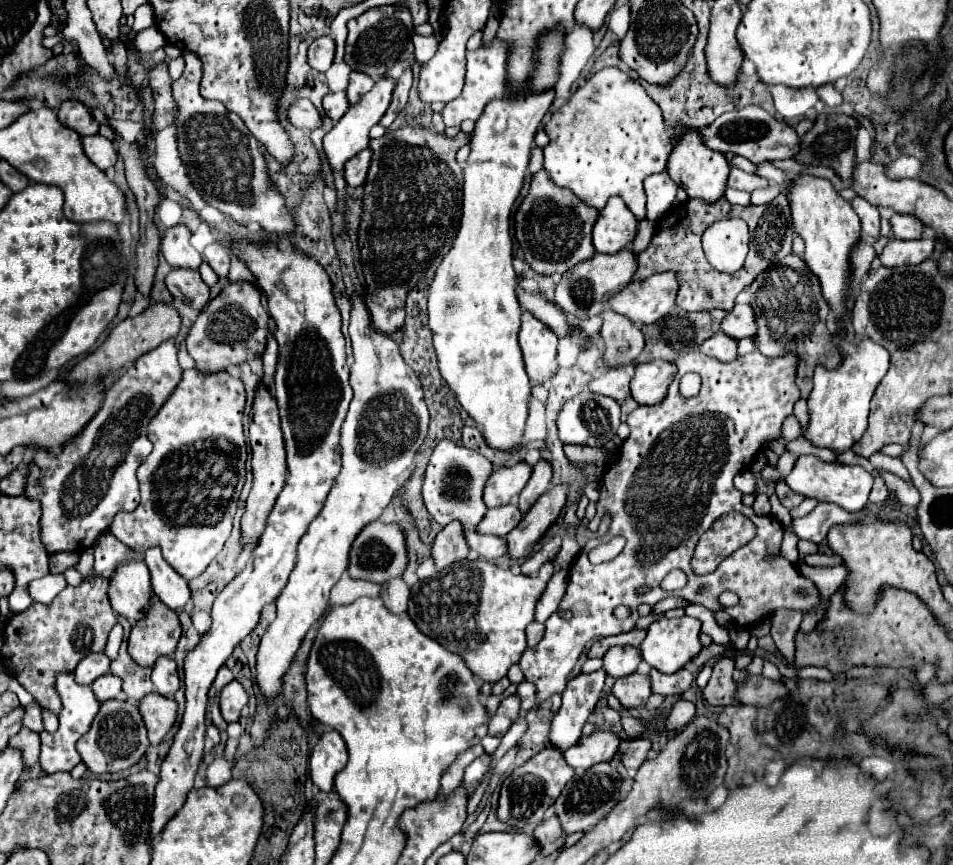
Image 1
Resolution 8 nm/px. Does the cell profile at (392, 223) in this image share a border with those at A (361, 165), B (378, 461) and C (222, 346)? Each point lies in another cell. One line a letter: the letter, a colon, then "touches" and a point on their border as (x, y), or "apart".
A: touches (370, 165)
B: touches (366, 303)
C: apart

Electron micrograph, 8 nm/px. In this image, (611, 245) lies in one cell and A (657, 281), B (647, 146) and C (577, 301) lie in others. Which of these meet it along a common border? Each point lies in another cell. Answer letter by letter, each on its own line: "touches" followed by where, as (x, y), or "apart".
A: apart
B: touches (624, 203)
C: touches (611, 253)

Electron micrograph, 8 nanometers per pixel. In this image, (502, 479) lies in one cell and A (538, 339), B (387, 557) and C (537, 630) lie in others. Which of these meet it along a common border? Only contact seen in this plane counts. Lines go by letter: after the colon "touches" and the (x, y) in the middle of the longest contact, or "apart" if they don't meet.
A: apart
B: apart
C: apart

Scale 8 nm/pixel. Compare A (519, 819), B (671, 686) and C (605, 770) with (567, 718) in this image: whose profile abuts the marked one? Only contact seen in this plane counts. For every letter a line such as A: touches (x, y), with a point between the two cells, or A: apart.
A: touches (557, 748)
B: apart
C: apart

